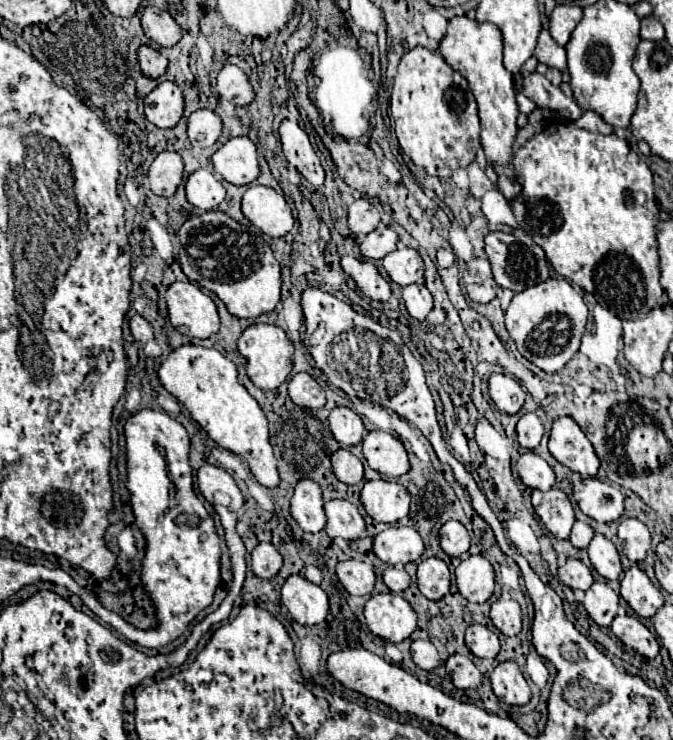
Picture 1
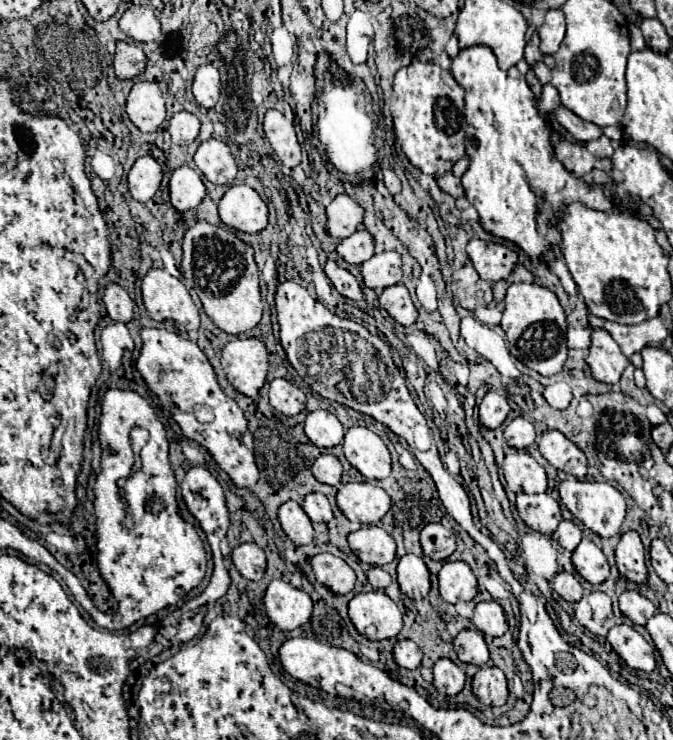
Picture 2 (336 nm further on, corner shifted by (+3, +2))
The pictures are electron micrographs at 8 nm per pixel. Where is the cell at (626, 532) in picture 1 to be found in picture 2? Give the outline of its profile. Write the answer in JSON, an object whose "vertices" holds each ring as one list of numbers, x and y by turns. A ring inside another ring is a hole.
{"vertices":[[629,530,629,532,621,534,621,540,615,550,615,564,625,578,639,582,639,584,647,580,645,550,643,550,643,544,641,544,641,538,637,532]]}

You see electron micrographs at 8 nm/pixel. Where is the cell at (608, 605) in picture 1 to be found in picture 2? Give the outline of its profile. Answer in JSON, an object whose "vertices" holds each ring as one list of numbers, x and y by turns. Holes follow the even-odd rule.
{"vertices":[[605,592,585,594,579,602,573,604,575,618,591,634,605,636,611,626,615,626,615,616,611,610,611,598]]}

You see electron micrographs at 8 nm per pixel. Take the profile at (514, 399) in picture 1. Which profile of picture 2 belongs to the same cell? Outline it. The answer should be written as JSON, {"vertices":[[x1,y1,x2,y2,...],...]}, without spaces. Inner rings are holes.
{"vertices":[[489,390,479,404,479,422,493,430,493,428,499,428,505,422,507,414,509,414,507,396,503,396,495,390]]}

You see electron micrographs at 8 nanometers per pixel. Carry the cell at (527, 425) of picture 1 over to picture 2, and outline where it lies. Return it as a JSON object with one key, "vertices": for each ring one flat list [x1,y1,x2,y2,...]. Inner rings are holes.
{"vertices":[[523,416,511,420,507,424,507,428,503,430,503,434,505,434,507,444,513,446,513,448,519,448,519,450,523,450,523,448,527,448,527,446,531,446,535,442,535,428]]}

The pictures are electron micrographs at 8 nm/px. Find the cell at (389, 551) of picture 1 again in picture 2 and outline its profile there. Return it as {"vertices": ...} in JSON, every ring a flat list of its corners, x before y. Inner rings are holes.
{"vertices":[[365,526,347,536,353,554,365,564,383,566,395,558,395,540,381,526]]}

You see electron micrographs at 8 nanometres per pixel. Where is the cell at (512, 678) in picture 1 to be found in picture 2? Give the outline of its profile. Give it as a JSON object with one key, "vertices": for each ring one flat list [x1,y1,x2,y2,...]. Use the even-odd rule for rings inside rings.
{"vertices":[[485,666,473,676,473,694,485,706,503,706,507,702,507,678,497,666]]}

